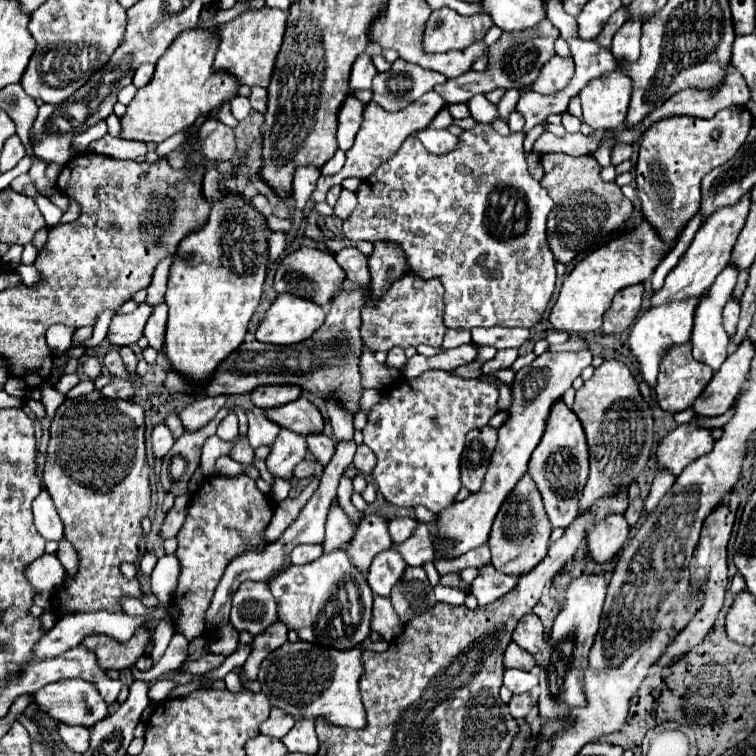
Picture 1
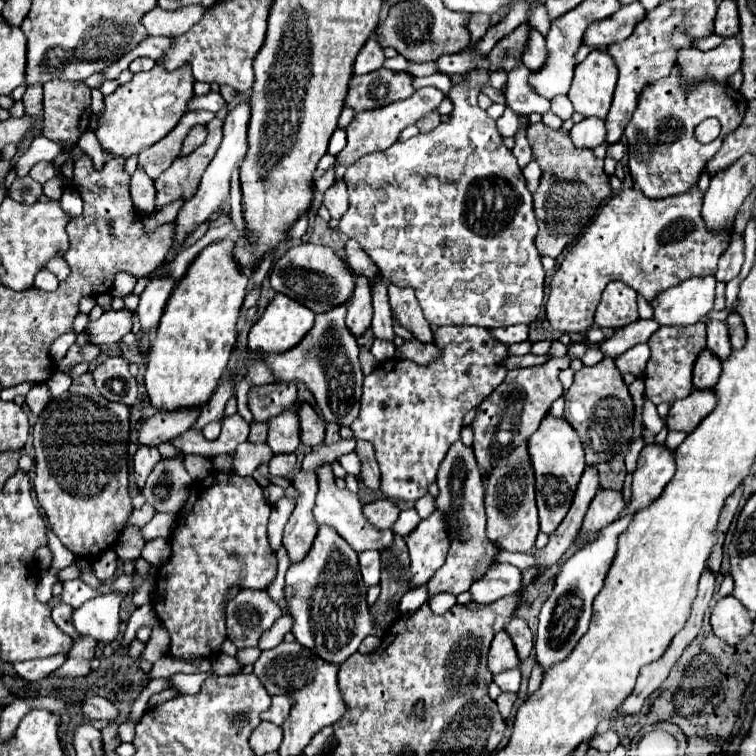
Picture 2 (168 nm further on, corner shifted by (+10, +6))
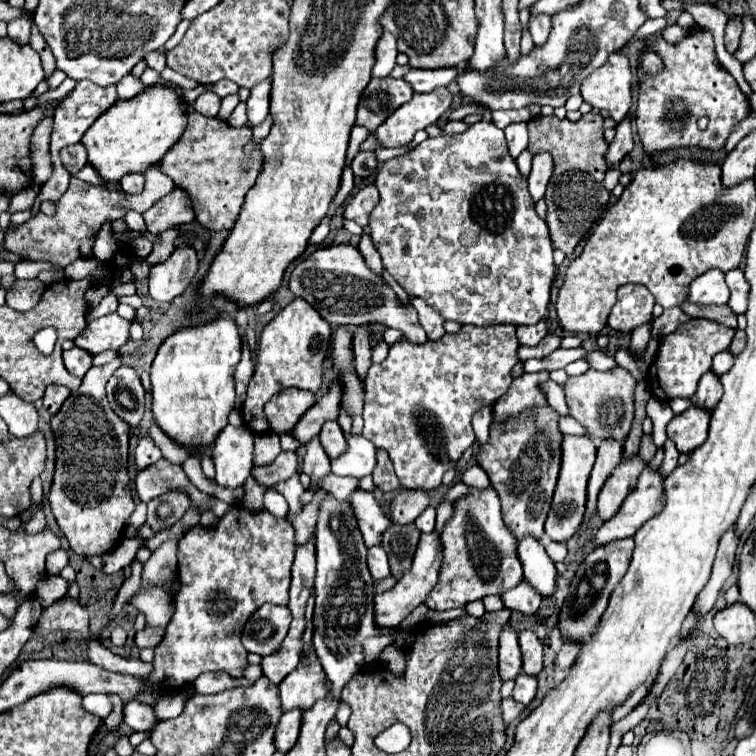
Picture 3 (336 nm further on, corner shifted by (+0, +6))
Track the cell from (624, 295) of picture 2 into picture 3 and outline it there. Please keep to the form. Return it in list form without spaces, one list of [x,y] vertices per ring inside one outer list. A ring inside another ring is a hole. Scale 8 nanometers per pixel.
[[[625,284],[619,288],[617,304],[609,314],[609,326],[619,332],[633,332],[651,320],[655,298],[643,284]]]

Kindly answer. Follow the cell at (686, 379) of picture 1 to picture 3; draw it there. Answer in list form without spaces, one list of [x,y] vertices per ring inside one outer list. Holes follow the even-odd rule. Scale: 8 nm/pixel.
[[[689,320],[681,324],[673,334],[667,334],[665,338],[661,338],[657,358],[647,372],[651,394],[657,400],[671,400],[677,396],[693,398],[701,376],[711,370],[713,356],[729,348],[733,334],[735,330],[711,320]]]

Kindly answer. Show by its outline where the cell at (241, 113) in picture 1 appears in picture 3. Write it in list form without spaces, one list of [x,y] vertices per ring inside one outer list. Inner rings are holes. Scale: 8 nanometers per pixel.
[[[203,92],[197,100],[195,100],[195,110],[203,116],[217,116],[219,112],[219,104],[221,104],[221,98],[213,92]]]

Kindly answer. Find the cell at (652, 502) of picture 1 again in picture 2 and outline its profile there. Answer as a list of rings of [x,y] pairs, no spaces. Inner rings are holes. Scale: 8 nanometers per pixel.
[[[623,516],[623,518],[615,520],[605,530],[601,530],[599,536],[591,544],[577,550],[561,566],[561,570],[555,578],[555,588],[553,588],[551,596],[547,598],[547,602],[543,604],[541,614],[539,614],[539,630],[537,630],[537,640],[535,640],[535,658],[537,658],[537,664],[541,664],[543,670],[549,670],[553,664],[559,664],[561,660],[565,660],[573,652],[573,648],[577,646],[579,638],[587,632],[589,620],[591,620],[593,598],[603,588],[605,574],[609,570],[611,560],[615,558],[617,536],[631,524],[631,520],[633,520],[633,516]]]

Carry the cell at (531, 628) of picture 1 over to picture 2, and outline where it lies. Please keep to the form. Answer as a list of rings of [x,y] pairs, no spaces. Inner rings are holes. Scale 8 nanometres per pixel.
[[[513,616],[509,620],[509,624],[505,626],[505,632],[509,632],[509,636],[511,636],[511,640],[513,640],[515,648],[517,648],[519,660],[525,660],[529,656],[531,648],[533,648],[533,634],[531,634],[527,622],[517,618],[517,616]]]

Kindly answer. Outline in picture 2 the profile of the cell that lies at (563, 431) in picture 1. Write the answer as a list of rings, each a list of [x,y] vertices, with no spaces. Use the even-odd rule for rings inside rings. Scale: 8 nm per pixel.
[[[549,412],[545,416],[545,420],[541,420],[541,426],[537,428],[537,432],[529,438],[527,448],[529,448],[529,458],[531,458],[531,464],[535,470],[535,488],[537,488],[537,508],[539,508],[541,532],[551,534],[565,518],[565,514],[573,502],[575,488],[583,476],[583,470],[585,470],[583,446],[581,446],[577,432],[573,432],[571,424],[565,418],[557,418]]]

